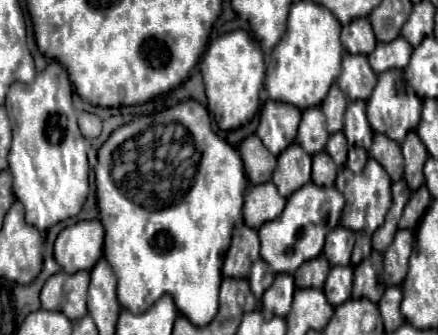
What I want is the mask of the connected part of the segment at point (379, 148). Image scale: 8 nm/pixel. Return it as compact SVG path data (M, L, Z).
M377 133L373 137L369 157L373 157L385 167L391 181L399 181L403 177L403 155L401 155L401 147L397 141L391 141L389 137L383 137Z

